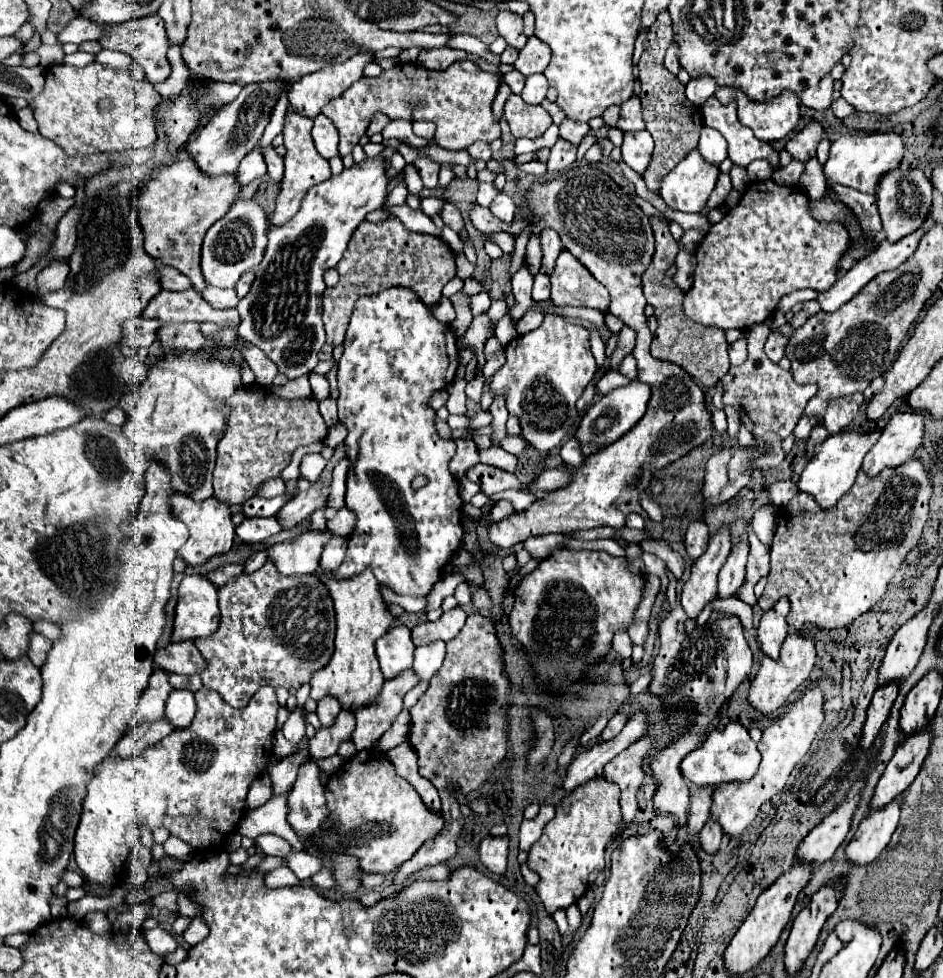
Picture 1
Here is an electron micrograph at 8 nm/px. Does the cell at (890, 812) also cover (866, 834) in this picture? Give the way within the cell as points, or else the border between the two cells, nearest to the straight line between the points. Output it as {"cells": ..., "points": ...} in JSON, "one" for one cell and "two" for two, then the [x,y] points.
{"cells":"one","points":[[869,831]]}

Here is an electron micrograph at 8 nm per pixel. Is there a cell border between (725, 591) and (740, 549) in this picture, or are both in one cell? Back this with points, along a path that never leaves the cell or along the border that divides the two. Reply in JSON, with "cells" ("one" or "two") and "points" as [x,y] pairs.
{"cells":"one","points":[[726,574]]}

